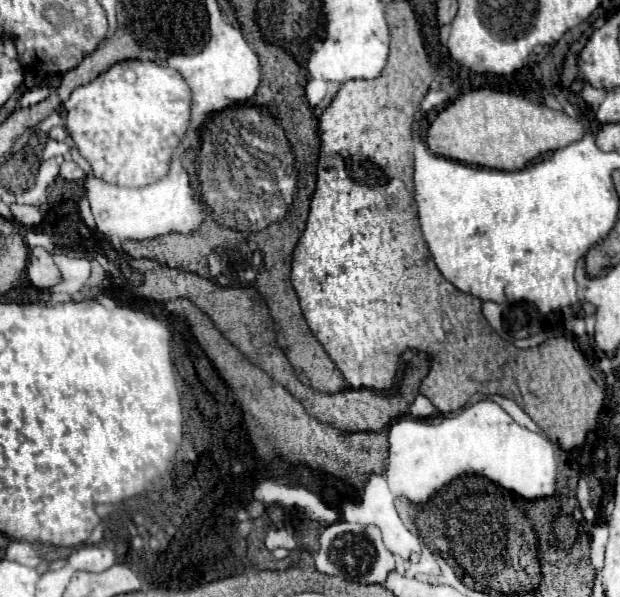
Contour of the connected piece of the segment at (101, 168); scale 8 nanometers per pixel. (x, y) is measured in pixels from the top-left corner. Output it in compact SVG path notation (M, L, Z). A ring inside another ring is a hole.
M124 61L110 67L108 73L96 77L92 83L76 87L64 107L66 129L70 131L80 155L90 161L94 175L120 187L142 187L166 175L170 157L188 127L190 91L180 73L168 67L158 63Z

